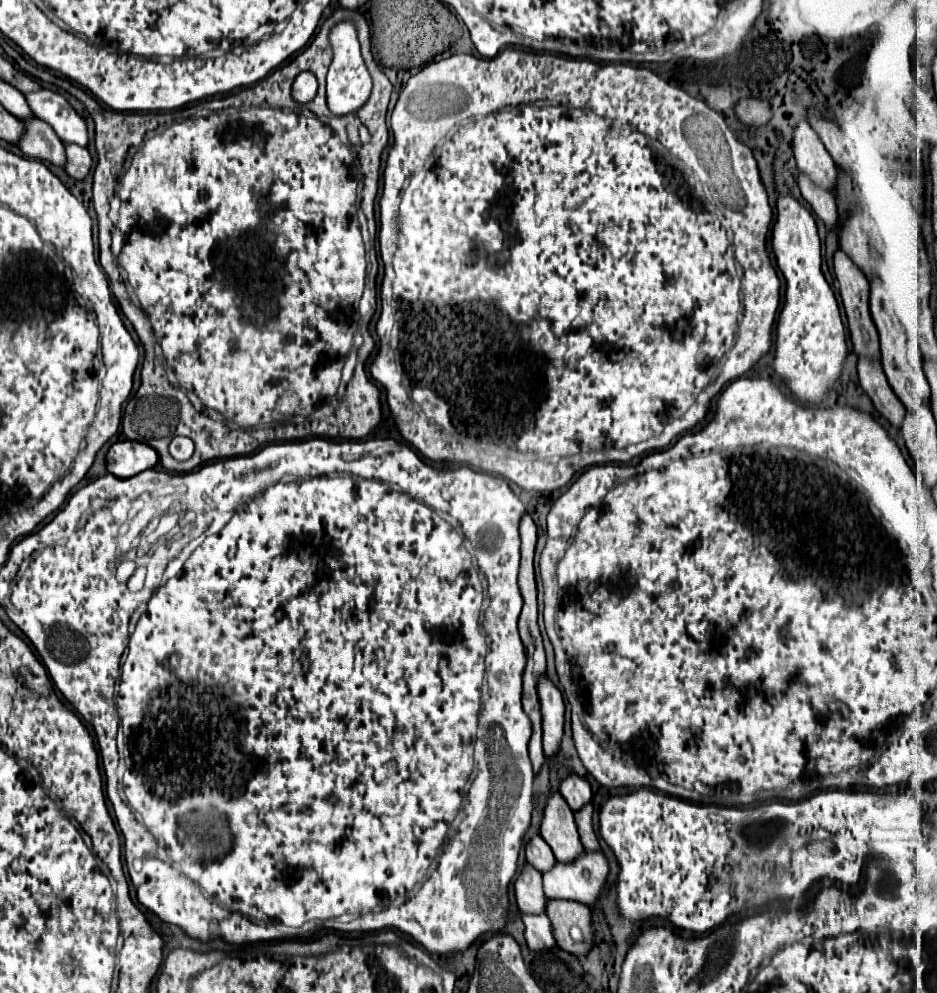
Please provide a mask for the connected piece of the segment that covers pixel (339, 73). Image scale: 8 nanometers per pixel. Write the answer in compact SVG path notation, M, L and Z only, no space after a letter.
M340 21L330 31L330 47L332 47L332 65L327 73L327 104L334 115L346 115L360 109L366 99L370 97L372 79L368 75L368 69L364 65L364 59L360 55L360 43L358 43L358 31L352 21Z

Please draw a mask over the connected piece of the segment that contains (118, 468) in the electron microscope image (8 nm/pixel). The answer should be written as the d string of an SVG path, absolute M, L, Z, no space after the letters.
M118 441L106 453L108 473L126 479L138 475L146 469L152 469L158 463L156 451L146 443L136 441Z

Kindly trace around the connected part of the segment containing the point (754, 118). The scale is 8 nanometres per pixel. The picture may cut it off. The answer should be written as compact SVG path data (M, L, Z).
M740 99L736 105L736 115L748 125L762 125L772 117L770 105L762 99Z

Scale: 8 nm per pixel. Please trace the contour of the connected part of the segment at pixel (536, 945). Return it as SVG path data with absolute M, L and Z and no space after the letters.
M546 913L542 915L522 915L524 921L524 937L526 943L532 951L542 951L542 949L552 949L556 945L550 921Z

